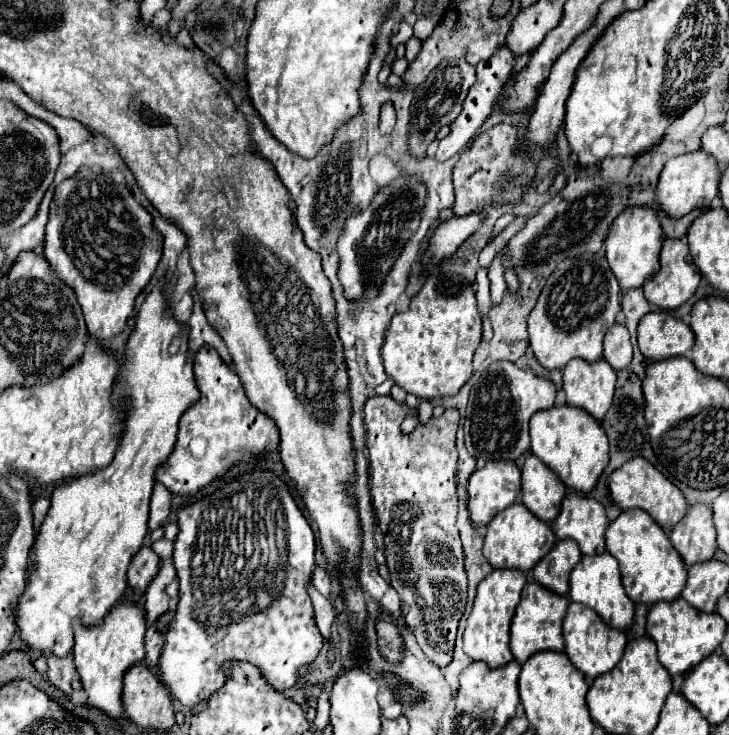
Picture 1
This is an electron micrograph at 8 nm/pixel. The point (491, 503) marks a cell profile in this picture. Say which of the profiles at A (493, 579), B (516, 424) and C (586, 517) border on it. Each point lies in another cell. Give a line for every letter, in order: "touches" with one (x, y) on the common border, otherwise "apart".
A: apart
B: touches (500, 460)
C: apart

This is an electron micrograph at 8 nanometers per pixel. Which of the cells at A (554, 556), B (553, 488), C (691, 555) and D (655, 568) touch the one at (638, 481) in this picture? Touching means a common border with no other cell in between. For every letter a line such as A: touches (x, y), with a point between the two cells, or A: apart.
A: apart
B: apart
C: touches (679, 520)
D: touches (649, 515)

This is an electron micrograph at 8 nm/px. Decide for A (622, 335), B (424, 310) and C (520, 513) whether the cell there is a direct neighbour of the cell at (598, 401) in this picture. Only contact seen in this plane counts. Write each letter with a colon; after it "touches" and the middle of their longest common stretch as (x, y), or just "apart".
A: touches (609, 364)
B: apart
C: apart

